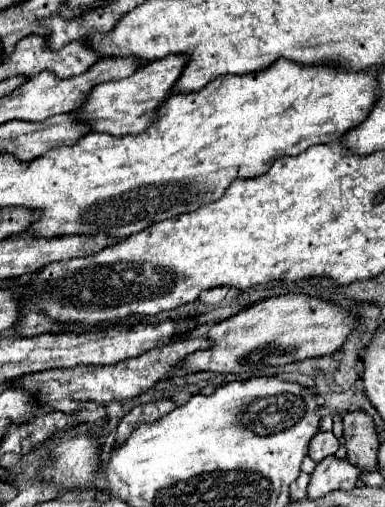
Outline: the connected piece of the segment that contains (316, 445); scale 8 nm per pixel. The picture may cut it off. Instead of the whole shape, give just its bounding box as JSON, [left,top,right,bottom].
[308,431,340,463]

